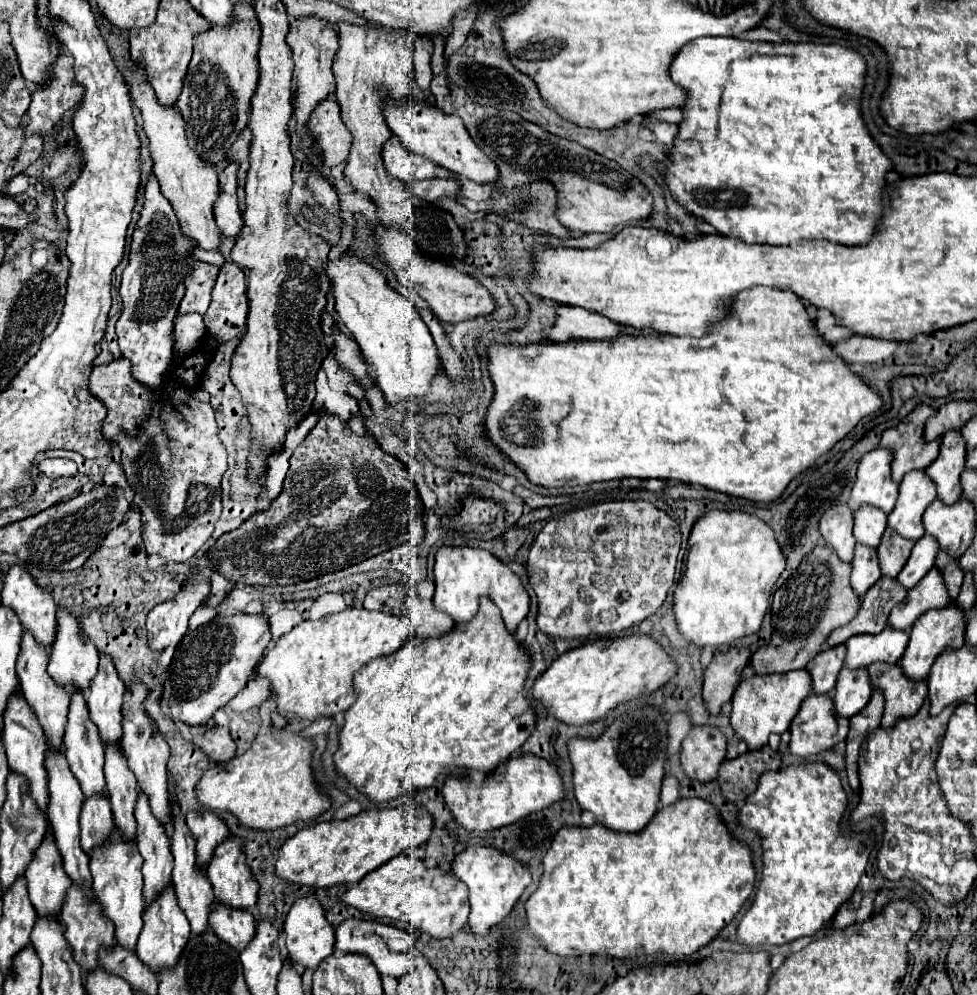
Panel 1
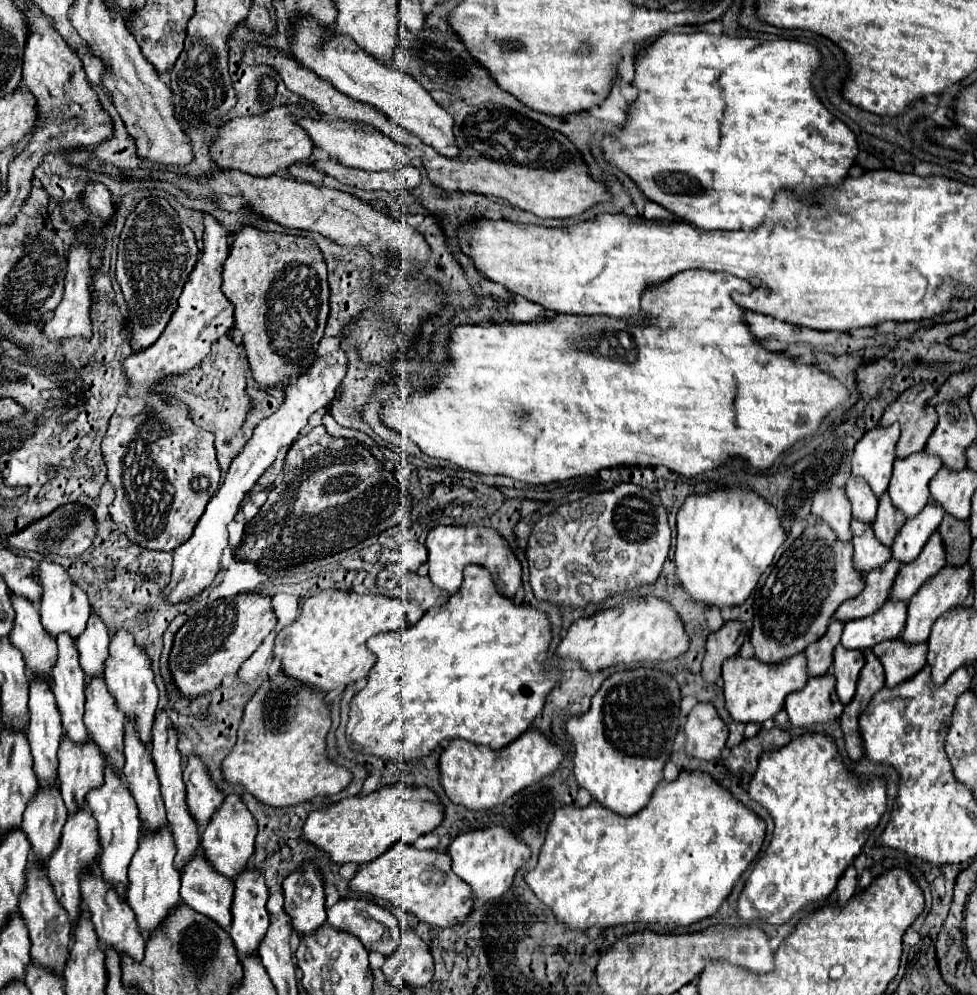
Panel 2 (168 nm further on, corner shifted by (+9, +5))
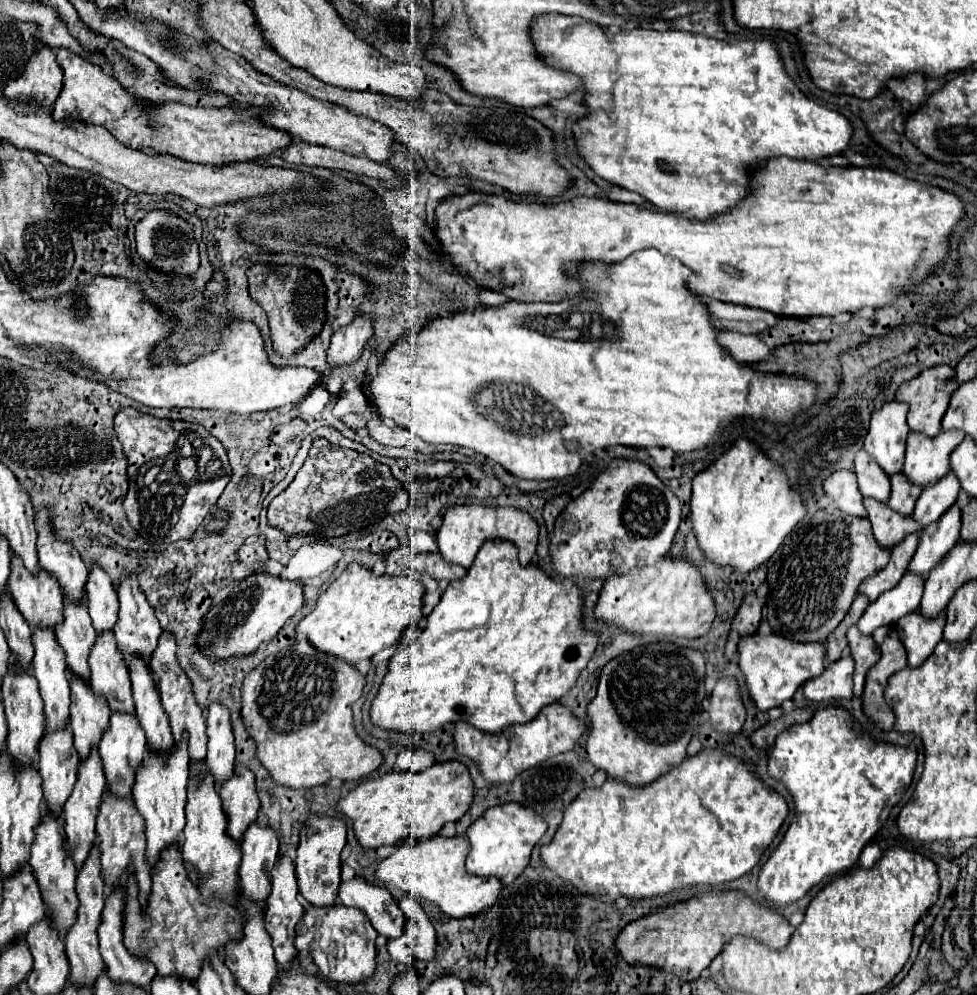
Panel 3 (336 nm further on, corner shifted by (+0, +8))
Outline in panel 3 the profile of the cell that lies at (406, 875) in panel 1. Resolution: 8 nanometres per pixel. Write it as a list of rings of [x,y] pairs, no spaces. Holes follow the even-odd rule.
[[[433,836],[429,840],[405,840],[391,856],[387,856],[379,864],[375,878],[393,884],[413,898],[423,898],[435,904],[449,918],[473,916],[477,912],[483,912],[485,908],[491,908],[503,886],[497,878],[469,876],[469,872],[465,872],[467,852],[469,844],[465,838]]]

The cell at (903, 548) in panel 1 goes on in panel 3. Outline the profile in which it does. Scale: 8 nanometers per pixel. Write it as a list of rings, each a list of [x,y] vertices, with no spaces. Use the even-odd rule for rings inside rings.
[[[899,472],[897,476],[891,476],[891,496],[887,506],[901,516],[909,516],[915,508],[919,494],[921,494],[921,488],[913,488],[913,484],[909,484],[905,476],[901,476]]]

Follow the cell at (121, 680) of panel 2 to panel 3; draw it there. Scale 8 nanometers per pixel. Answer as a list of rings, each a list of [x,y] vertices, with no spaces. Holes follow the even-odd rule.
[[[129,576],[125,582],[121,582],[119,586],[119,620],[113,626],[113,634],[117,640],[117,650],[123,654],[123,658],[129,662],[131,658],[141,658],[147,666],[151,664],[153,652],[157,648],[159,636],[161,636],[161,626],[159,620],[153,614],[153,608],[149,606],[149,602],[145,600],[143,592],[139,590],[137,578]]]

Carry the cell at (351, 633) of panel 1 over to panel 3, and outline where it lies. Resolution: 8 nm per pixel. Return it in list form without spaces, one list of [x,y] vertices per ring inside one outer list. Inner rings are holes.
[[[351,564],[317,600],[317,606],[295,628],[297,636],[307,636],[309,644],[347,664],[371,658],[379,650],[393,646],[403,630],[421,620],[423,586],[409,576],[373,576],[371,570]]]

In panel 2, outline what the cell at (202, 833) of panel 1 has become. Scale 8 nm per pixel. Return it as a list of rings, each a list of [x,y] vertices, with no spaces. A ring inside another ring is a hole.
[[[190,755],[184,771],[186,783],[186,801],[192,817],[196,819],[198,827],[206,827],[212,813],[220,807],[224,793],[216,787],[210,779],[204,761],[198,755]]]

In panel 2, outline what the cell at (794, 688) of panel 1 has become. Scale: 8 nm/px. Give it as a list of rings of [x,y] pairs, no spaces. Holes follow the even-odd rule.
[[[734,655],[724,661],[722,679],[728,713],[740,723],[764,723],[784,707],[784,699],[788,693],[798,691],[806,685],[806,655],[792,655],[792,659],[786,659],[784,663],[760,663],[756,657],[742,659]]]

